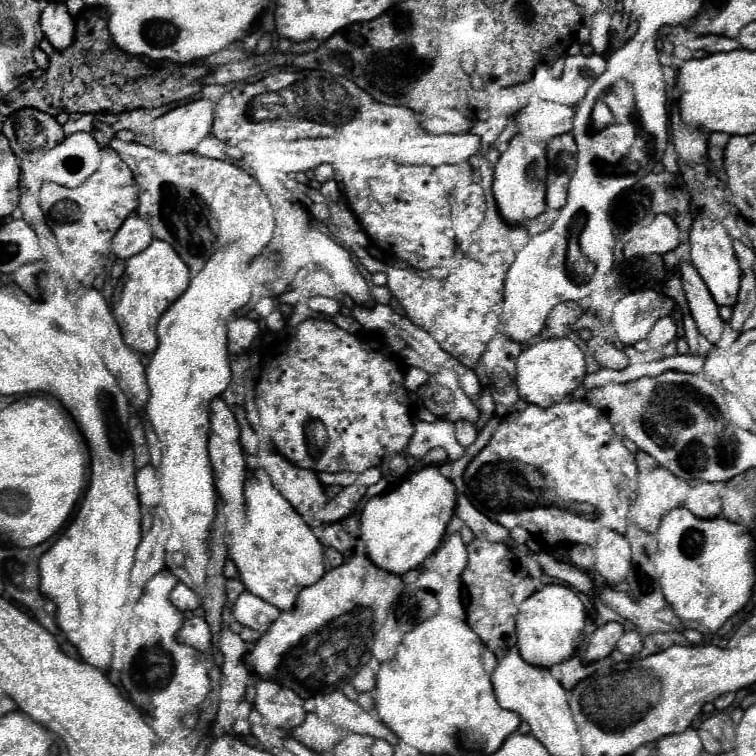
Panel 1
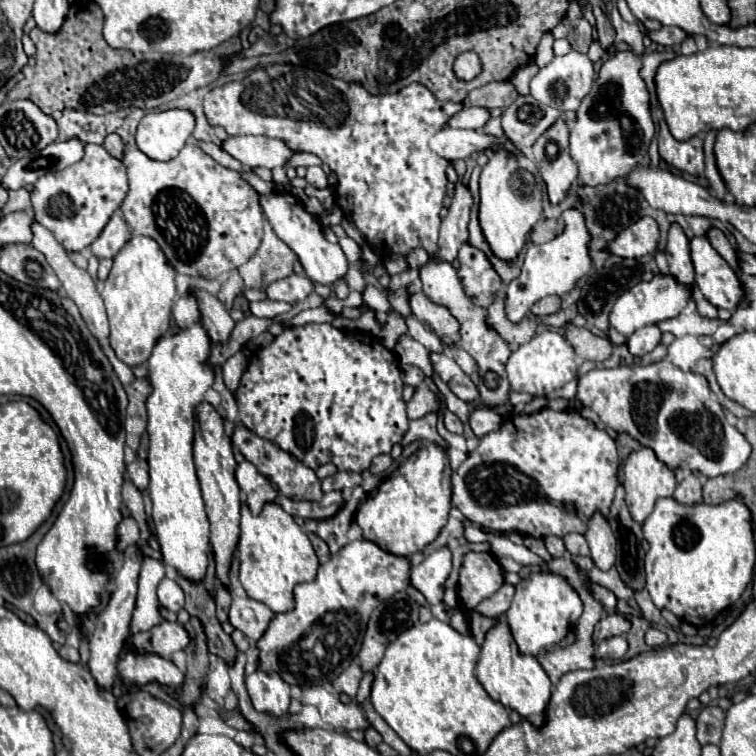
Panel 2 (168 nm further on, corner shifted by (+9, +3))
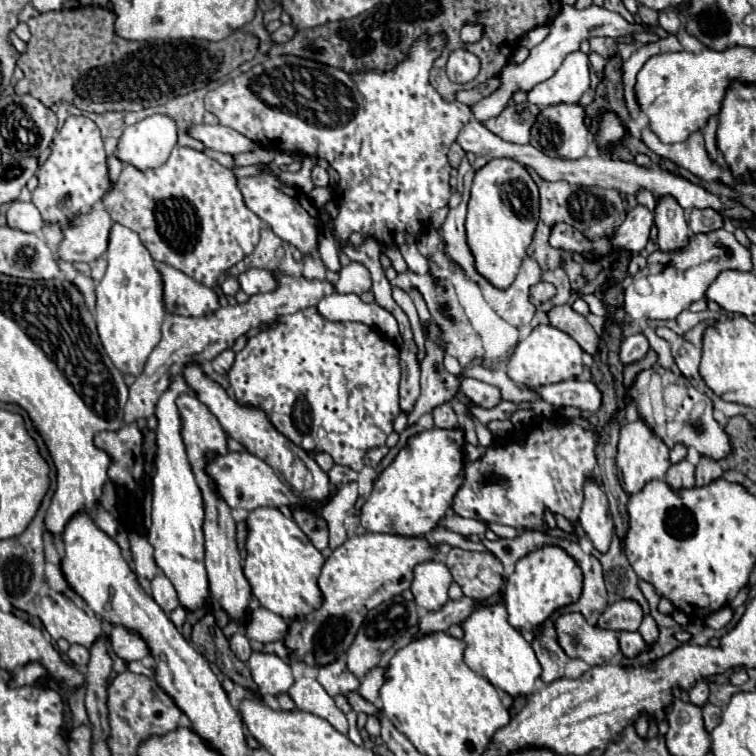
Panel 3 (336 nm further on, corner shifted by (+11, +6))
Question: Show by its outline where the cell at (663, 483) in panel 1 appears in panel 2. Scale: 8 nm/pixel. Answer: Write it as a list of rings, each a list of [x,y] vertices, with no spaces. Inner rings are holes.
[[[641,447],[637,451],[633,451],[625,463],[623,463],[623,487],[625,487],[625,501],[627,507],[633,515],[633,519],[637,523],[643,523],[647,519],[647,515],[651,515],[653,505],[659,497],[671,497],[675,491],[675,473],[673,469],[669,469],[665,463],[661,463],[655,455],[655,451],[651,451],[651,447]]]

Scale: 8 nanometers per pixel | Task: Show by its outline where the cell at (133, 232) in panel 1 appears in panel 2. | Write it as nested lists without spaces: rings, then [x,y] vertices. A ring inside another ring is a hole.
[[[117,211],[111,215],[111,219],[103,227],[101,235],[95,239],[95,243],[91,243],[89,249],[97,259],[111,259],[129,241],[129,237],[131,237],[131,231],[127,229],[125,219]]]

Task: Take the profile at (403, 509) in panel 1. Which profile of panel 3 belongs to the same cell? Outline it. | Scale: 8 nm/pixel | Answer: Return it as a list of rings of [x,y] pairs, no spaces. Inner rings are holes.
[[[425,430],[409,438],[389,468],[373,484],[373,492],[361,508],[361,526],[367,532],[399,534],[407,538],[427,536],[445,516],[463,480],[463,430]]]

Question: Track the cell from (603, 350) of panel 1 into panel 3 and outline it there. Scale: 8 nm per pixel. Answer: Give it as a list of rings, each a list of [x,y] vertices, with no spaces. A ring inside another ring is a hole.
[[[563,304],[563,306],[555,306],[547,312],[551,326],[563,330],[565,334],[569,334],[581,348],[583,352],[595,356],[599,352],[599,336],[593,330],[593,326],[581,316],[577,314],[571,306]]]

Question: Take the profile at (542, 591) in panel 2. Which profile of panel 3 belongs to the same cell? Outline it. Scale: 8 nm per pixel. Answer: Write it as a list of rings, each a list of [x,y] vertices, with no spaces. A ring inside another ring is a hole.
[[[547,546],[531,552],[529,556],[523,556],[505,586],[505,608],[509,612],[509,624],[519,632],[543,632],[543,624],[553,612],[579,600],[581,580],[583,574],[577,562],[557,546]]]

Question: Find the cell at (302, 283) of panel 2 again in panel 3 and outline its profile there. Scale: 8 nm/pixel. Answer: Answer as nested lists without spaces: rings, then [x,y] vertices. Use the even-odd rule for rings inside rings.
[[[249,268],[245,274],[241,274],[239,284],[241,284],[241,290],[247,292],[249,296],[261,294],[261,292],[273,292],[279,286],[277,276],[273,272],[259,270],[259,268]]]

